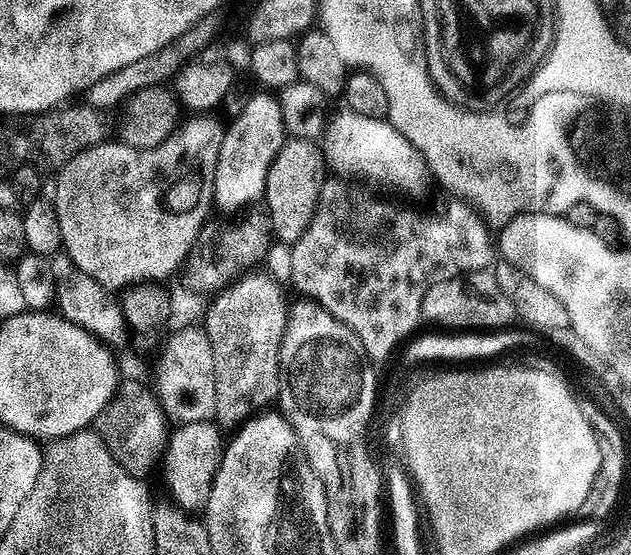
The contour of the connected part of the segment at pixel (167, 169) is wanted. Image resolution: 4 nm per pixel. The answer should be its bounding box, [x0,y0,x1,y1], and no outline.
[51,114,226,289]

